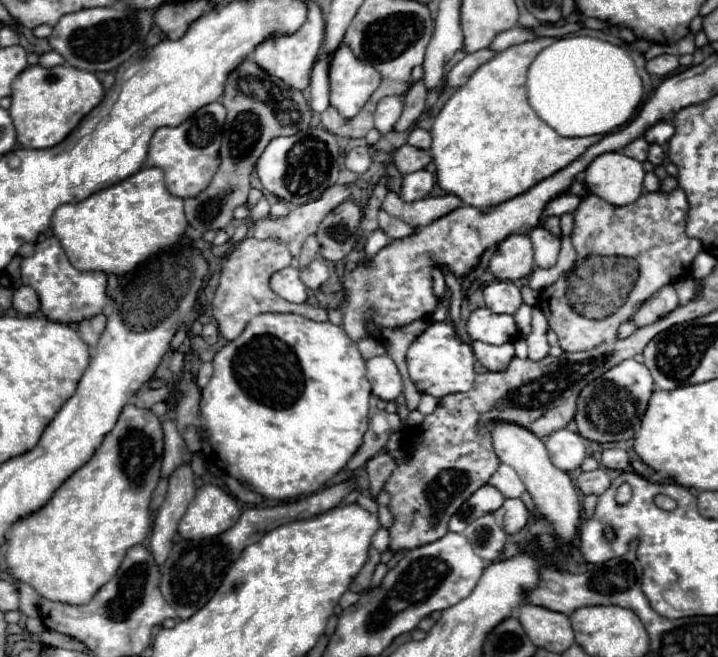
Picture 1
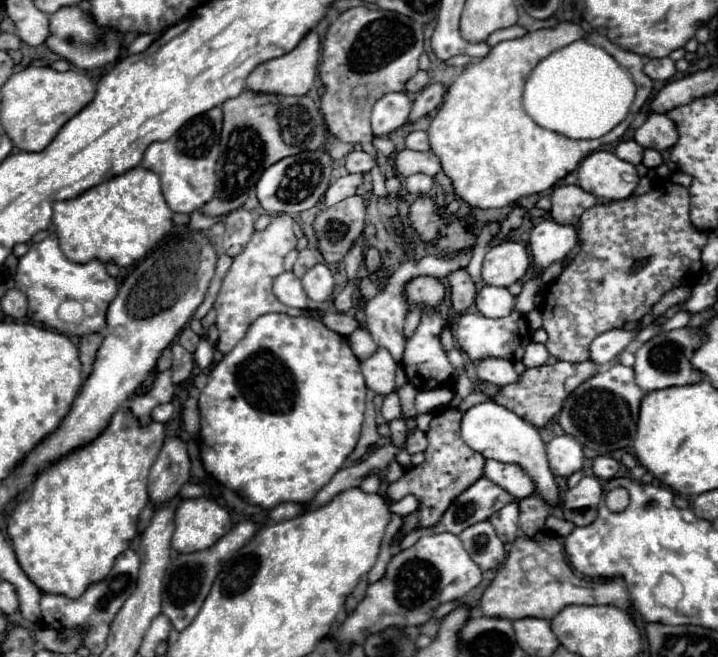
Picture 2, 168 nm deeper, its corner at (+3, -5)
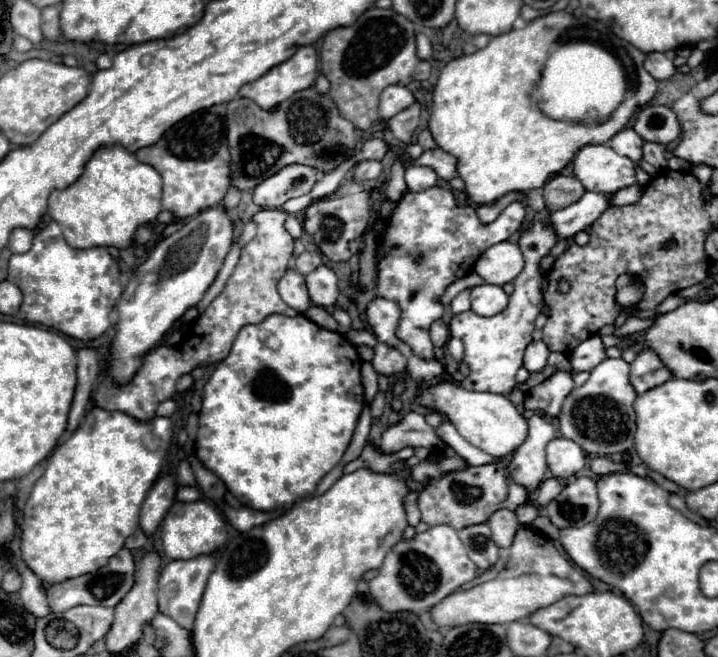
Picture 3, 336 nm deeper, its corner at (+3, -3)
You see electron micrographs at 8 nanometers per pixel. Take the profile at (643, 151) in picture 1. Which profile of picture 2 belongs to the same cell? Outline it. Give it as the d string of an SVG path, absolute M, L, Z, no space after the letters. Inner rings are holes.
M629 140L629 142L621 142L617 148L615 148L615 154L625 160L625 162L631 162L631 164L641 164L643 160L643 148L635 142L635 140Z

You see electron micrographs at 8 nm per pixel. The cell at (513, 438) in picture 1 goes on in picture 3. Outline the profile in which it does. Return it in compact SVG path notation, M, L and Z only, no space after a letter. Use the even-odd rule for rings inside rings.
M443 380L435 386L419 390L415 394L415 400L419 406L425 406L429 410L443 414L467 442L485 450L493 458L515 452L527 436L527 420L519 414L519 410L513 406L513 402L503 394L471 392L471 390L465 390L457 382Z

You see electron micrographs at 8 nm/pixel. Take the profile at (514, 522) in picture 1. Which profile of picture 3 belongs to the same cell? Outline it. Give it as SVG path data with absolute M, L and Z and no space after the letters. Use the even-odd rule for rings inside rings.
M497 510L489 518L487 524L489 524L491 532L493 532L493 542L499 548L509 548L513 538L515 538L515 532L519 528L519 520L517 520L515 512L511 512L511 510Z

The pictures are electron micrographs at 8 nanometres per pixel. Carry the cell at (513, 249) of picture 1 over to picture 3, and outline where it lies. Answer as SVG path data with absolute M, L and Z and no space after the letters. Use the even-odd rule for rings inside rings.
M499 242L487 248L475 262L475 272L487 282L503 286L523 270L523 256L517 244Z

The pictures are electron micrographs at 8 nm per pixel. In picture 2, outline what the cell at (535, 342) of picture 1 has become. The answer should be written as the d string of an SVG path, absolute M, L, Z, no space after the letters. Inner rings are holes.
M529 342L529 346L525 348L525 356L523 356L523 364L527 368L531 366L543 366L549 358L549 352L545 348L545 344L537 344L537 342Z

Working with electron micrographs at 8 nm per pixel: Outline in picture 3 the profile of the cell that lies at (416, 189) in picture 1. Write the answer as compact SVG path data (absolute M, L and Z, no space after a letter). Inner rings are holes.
M407 166L407 170L405 170L405 182L407 182L409 190L427 190L427 188L435 186L437 180L439 180L439 176L433 172L433 168Z

